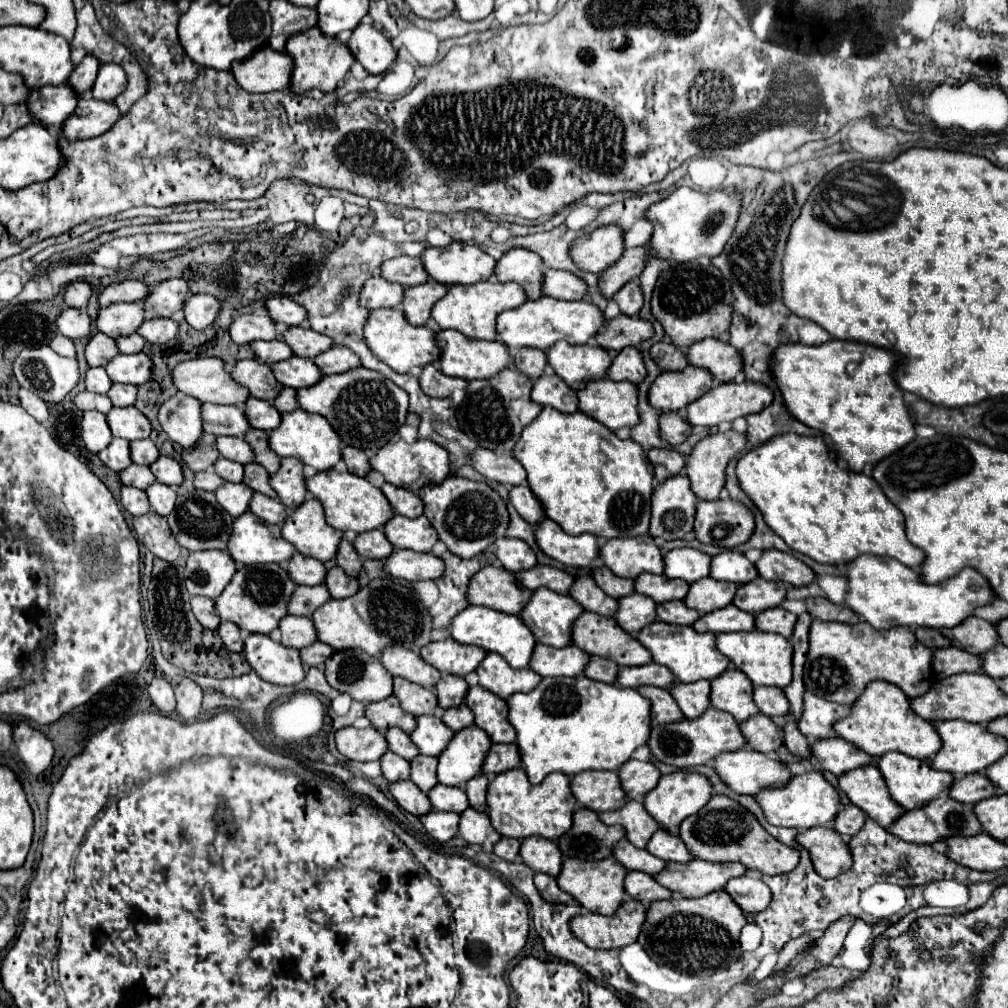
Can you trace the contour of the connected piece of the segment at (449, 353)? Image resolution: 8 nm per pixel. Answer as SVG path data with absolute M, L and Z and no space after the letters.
M440 330L436 334L438 338L438 346L442 348L442 372L448 376L456 376L456 378L464 378L464 380L478 380L478 378L492 378L496 374L500 374L504 368L510 366L512 358L510 358L510 350L504 348L504 344L500 344L500 340L494 342L486 342L486 340L476 340L476 338L468 338L456 330Z

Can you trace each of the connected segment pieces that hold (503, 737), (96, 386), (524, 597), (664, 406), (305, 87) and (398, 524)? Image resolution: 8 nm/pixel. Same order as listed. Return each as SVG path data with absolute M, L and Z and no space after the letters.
M472 686L466 704L476 714L476 726L486 730L492 742L516 742L516 730L508 724L508 704L482 686Z
M90 368L86 372L86 390L106 394L110 386L112 386L112 380L108 380L108 374L104 368Z
M500 566L482 568L472 576L468 586L470 604L488 606L506 614L520 614L530 598L532 590L520 588L514 574Z
M684 368L680 372L662 372L650 392L650 404L660 410L684 410L692 400L698 400L712 388L714 380L708 372L700 372L700 368Z
M310 28L308 32L292 36L286 44L286 52L294 60L294 70L290 76L290 92L292 94L306 94L314 88L318 88L322 92L332 92L342 84L350 66L356 62L346 44L338 42L336 38L324 36L318 28Z
M394 516L384 526L384 534L394 548L410 548L416 552L430 552L438 542L436 530L432 524L428 524L426 516L418 516L414 520L408 520L406 516Z

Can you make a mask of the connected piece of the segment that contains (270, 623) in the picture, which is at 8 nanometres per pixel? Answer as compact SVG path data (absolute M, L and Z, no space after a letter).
M258 564L258 566L240 566L234 574L232 582L220 594L216 602L216 610L222 620L230 620L238 624L242 630L270 634L278 628L278 622L288 614L288 600L296 582L288 576L288 570L280 564Z

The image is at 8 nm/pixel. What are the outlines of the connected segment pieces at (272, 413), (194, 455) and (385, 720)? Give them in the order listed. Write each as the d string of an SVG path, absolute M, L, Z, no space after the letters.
M250 398L246 402L246 418L252 428L262 428L262 430L272 430L280 426L282 420L280 412L276 412L272 402L258 400L258 398Z
M202 434L196 448L192 446L192 448L182 450L182 458L190 466L192 472L208 470L210 466L214 466L218 456L220 456L220 452L216 452L216 436L212 436L212 434Z
M388 696L386 700L366 704L366 716L374 728L384 730L390 726L402 728L406 734L412 734L416 728L416 718L400 708L400 700L396 696Z

